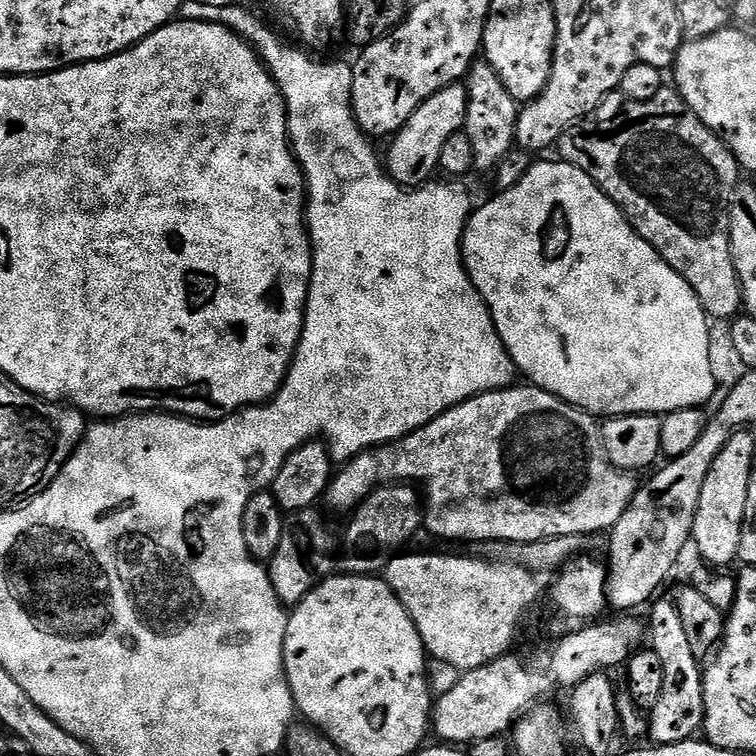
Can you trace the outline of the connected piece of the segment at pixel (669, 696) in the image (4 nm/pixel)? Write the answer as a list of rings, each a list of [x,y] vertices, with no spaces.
[[[657,599],[651,605],[652,617],[647,617],[650,627],[650,651],[658,654],[662,662],[664,680],[662,694],[658,702],[650,709],[647,717],[647,739],[653,745],[677,744],[693,739],[704,727],[704,674],[702,664],[696,661],[696,652],[692,649],[692,640],[688,637],[686,621],[683,614],[677,610],[675,599]]]

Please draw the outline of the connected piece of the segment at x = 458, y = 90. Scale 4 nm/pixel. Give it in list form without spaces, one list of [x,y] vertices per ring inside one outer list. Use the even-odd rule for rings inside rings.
[[[463,83],[446,86],[438,90],[438,94],[426,98],[426,102],[422,102],[422,106],[410,114],[400,131],[391,137],[388,160],[386,156],[387,175],[409,190],[427,185],[433,179],[432,171],[440,168],[442,146],[446,146],[454,134],[463,132],[467,105],[468,90]]]

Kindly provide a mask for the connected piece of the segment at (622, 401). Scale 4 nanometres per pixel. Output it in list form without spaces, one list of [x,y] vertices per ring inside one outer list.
[[[563,159],[544,160],[533,163],[528,169],[528,173],[522,178],[522,182],[518,182],[512,188],[506,188],[497,191],[493,200],[488,200],[484,205],[477,207],[473,211],[472,216],[468,220],[468,225],[464,231],[464,269],[468,271],[468,277],[474,282],[474,286],[478,290],[478,294],[482,294],[482,298],[486,302],[486,306],[490,310],[490,314],[494,318],[494,326],[498,330],[498,338],[502,338],[502,342],[508,351],[508,357],[511,358],[515,371],[525,376],[529,385],[535,386],[554,394],[560,400],[565,400],[567,404],[573,404],[575,408],[580,408],[584,412],[590,412],[597,418],[611,418],[613,416],[637,416],[638,414],[667,414],[674,410],[682,410],[683,408],[700,408],[711,398],[716,392],[716,376],[712,373],[712,336],[708,333],[708,324],[710,325],[710,317],[705,312],[704,307],[698,302],[698,294],[694,294],[694,290],[690,290],[690,286],[686,282],[686,278],[682,278],[682,274],[678,274],[670,265],[663,260],[658,254],[658,250],[654,250],[654,246],[650,246],[650,242],[646,242],[637,232],[632,229],[632,224],[624,216],[624,212],[607,194],[599,188],[599,186],[586,175],[583,170],[573,164],[565,164]]]

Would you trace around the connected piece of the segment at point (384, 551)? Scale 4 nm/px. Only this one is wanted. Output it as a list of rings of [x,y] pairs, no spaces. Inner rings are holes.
[[[388,482],[385,483],[383,486],[378,487],[373,490],[371,494],[363,500],[356,509],[351,513],[352,521],[348,524],[348,529],[344,532],[344,544],[342,540],[342,548],[344,552],[344,568],[343,571],[350,576],[375,576],[377,574],[383,573],[384,569],[387,568],[390,561],[392,561],[393,556],[405,551],[409,547],[408,544],[411,542],[412,539],[416,536],[416,531],[421,531],[423,522],[424,522],[424,506],[422,503],[422,496],[419,491],[411,483],[408,482]]]

